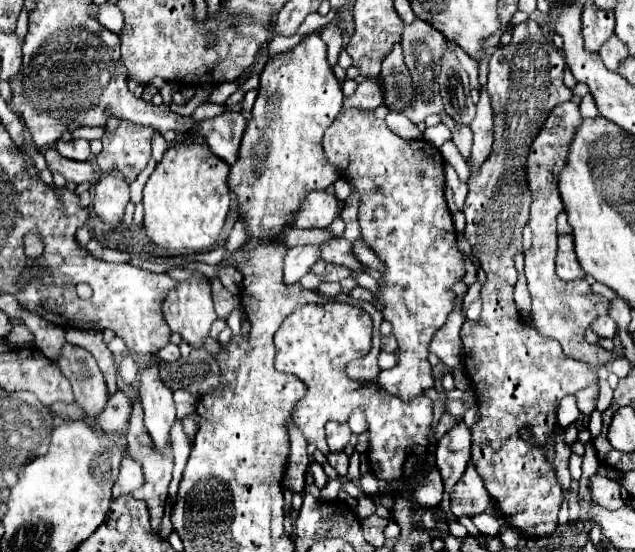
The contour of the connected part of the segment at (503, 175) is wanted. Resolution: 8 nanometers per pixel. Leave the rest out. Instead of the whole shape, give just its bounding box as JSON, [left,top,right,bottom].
[460,18,596,536]

